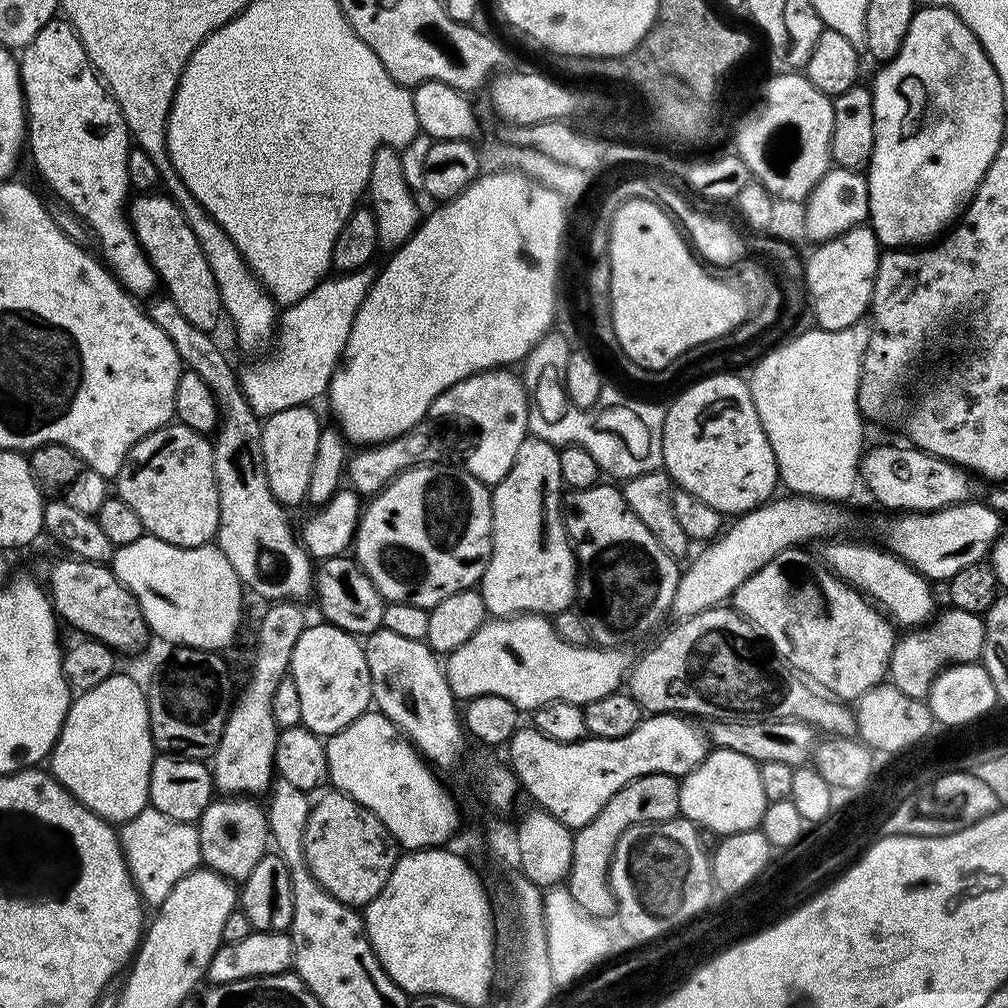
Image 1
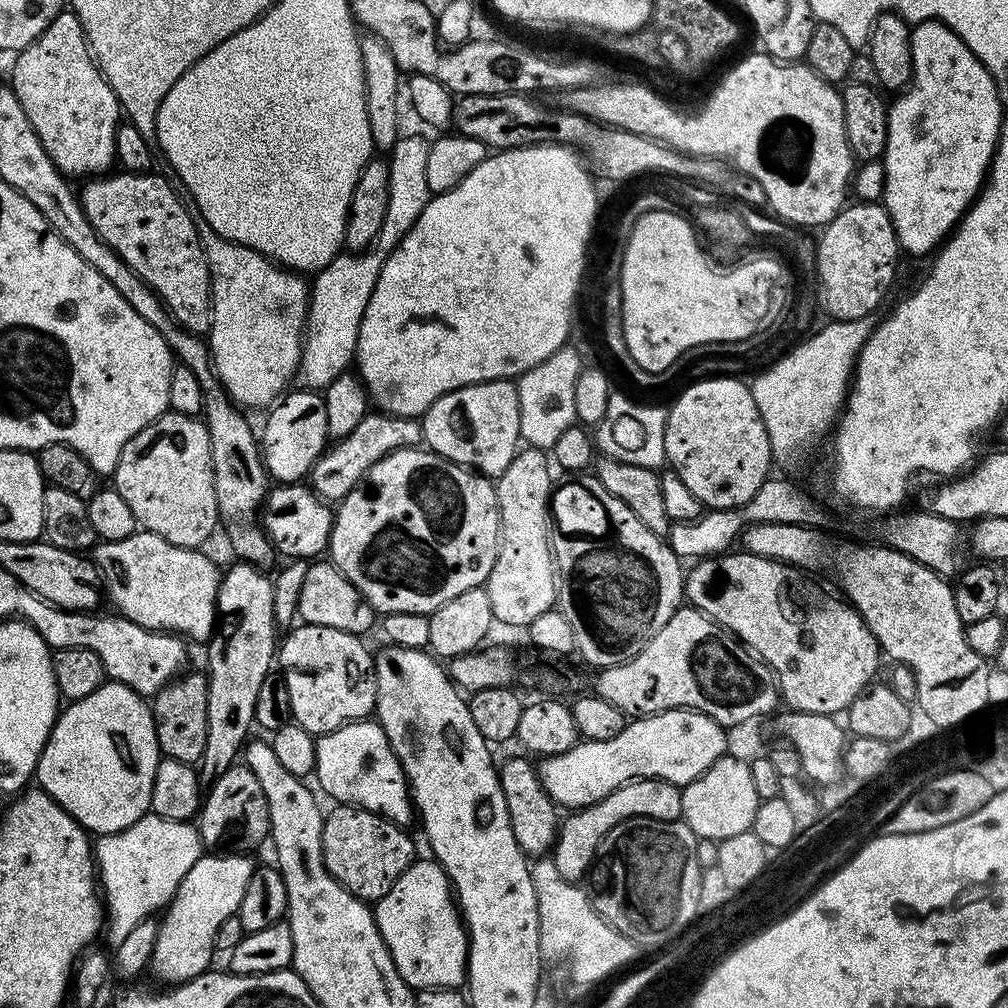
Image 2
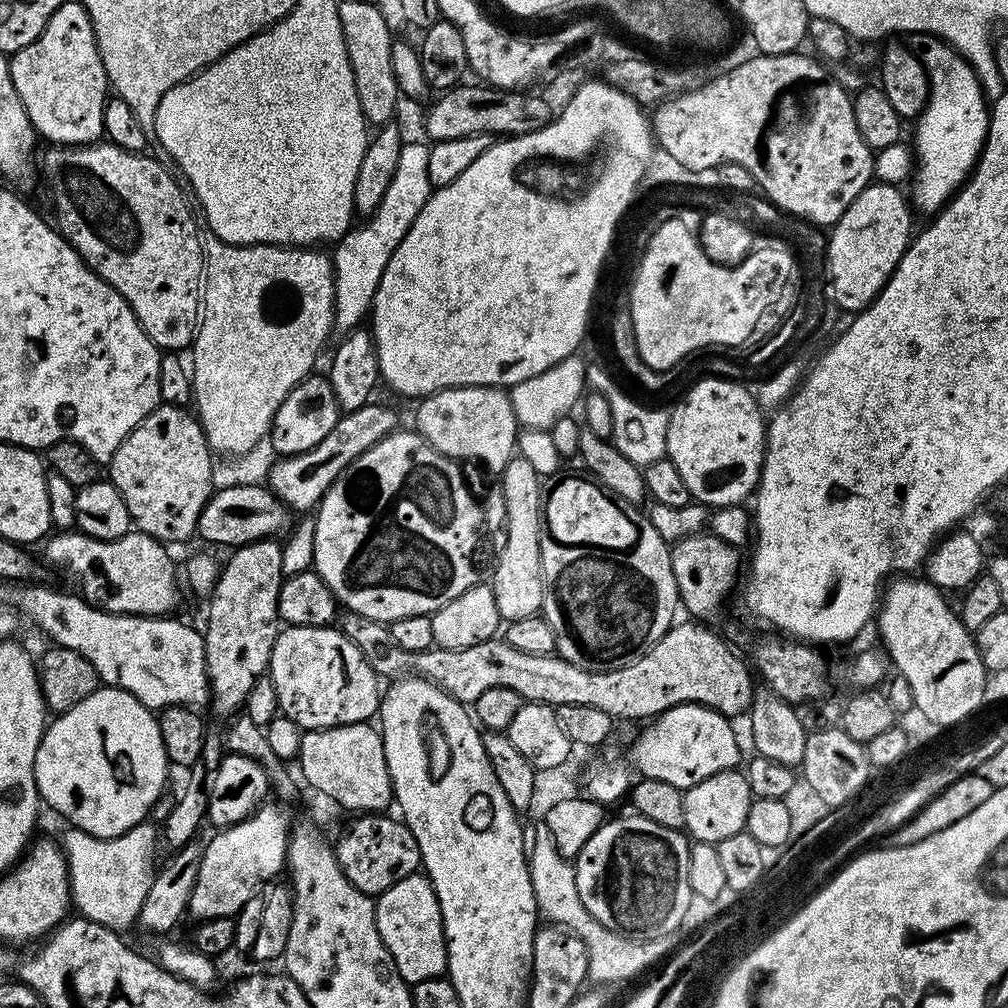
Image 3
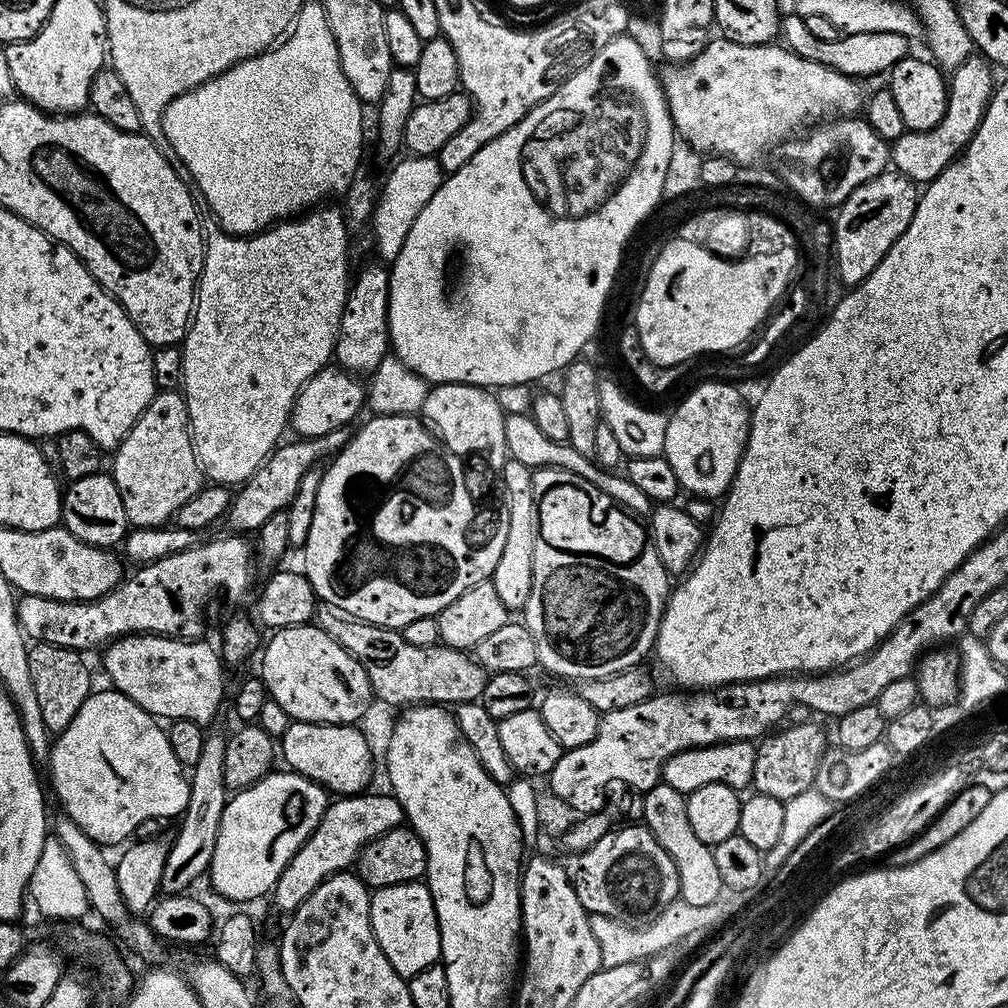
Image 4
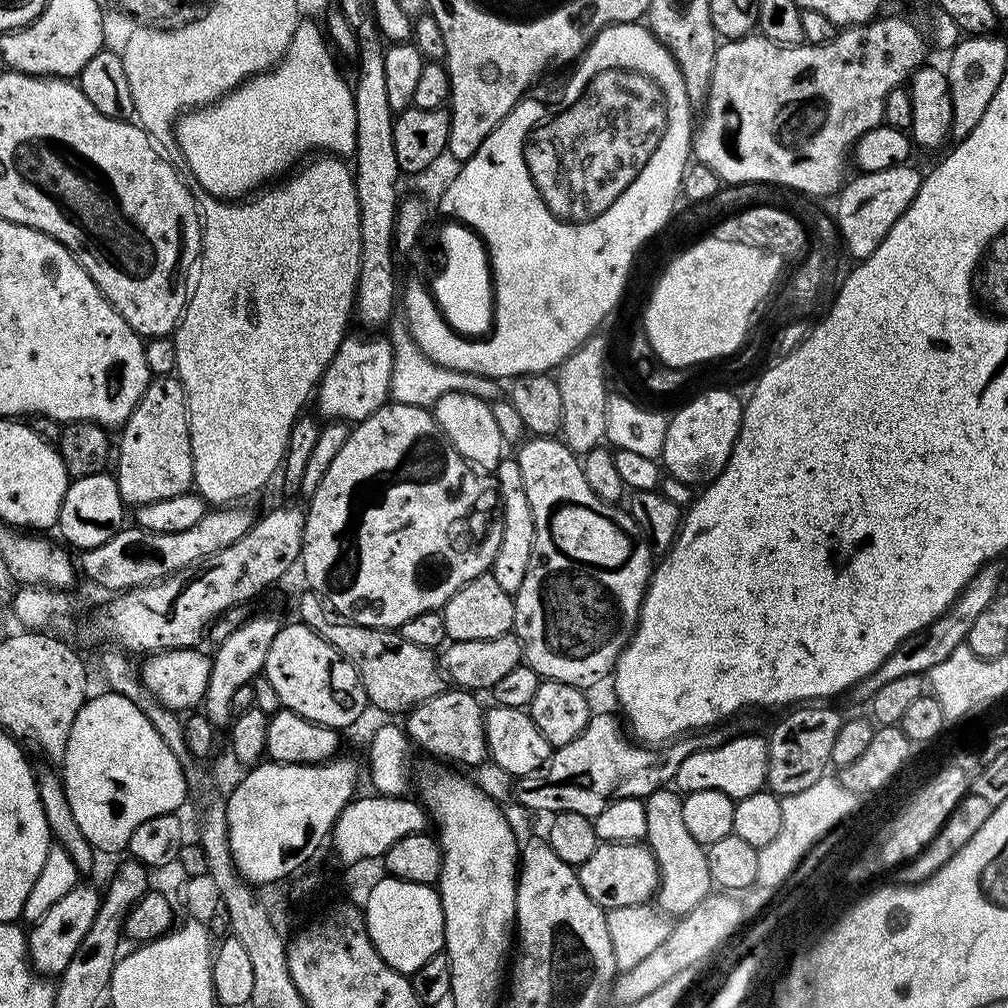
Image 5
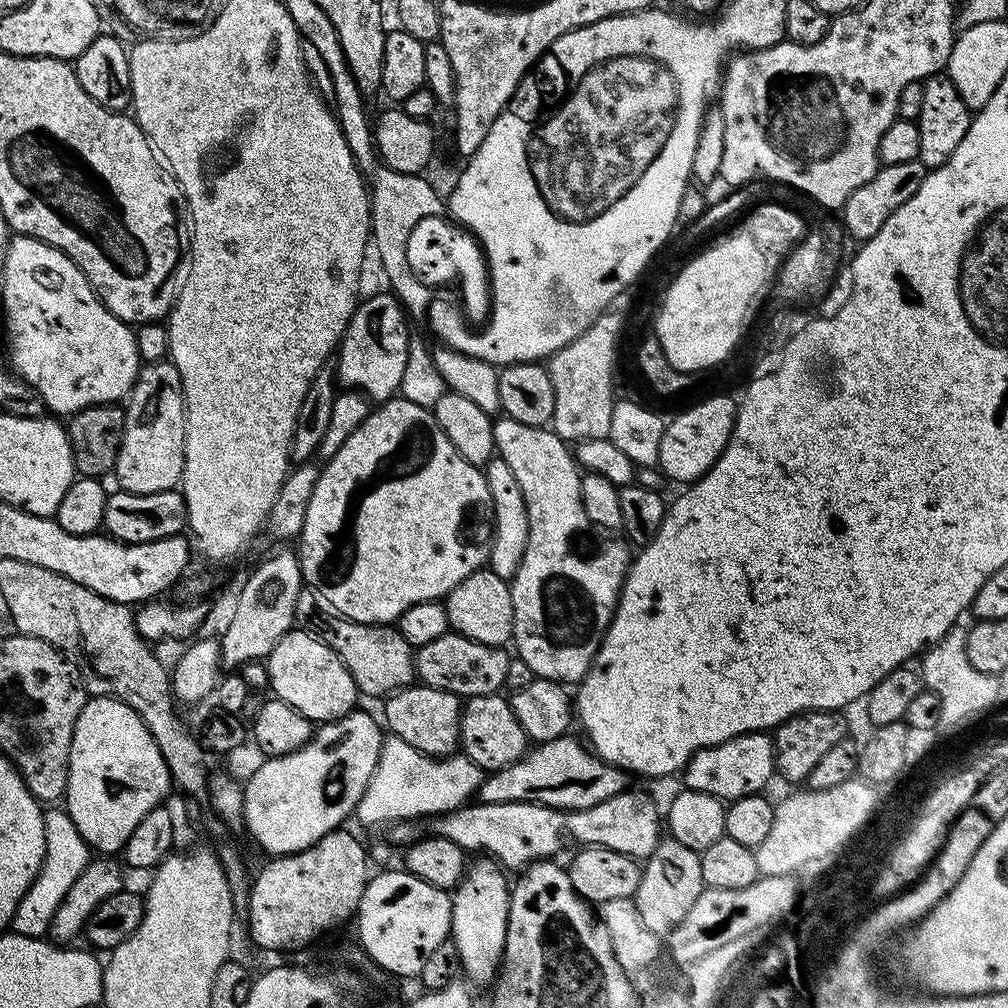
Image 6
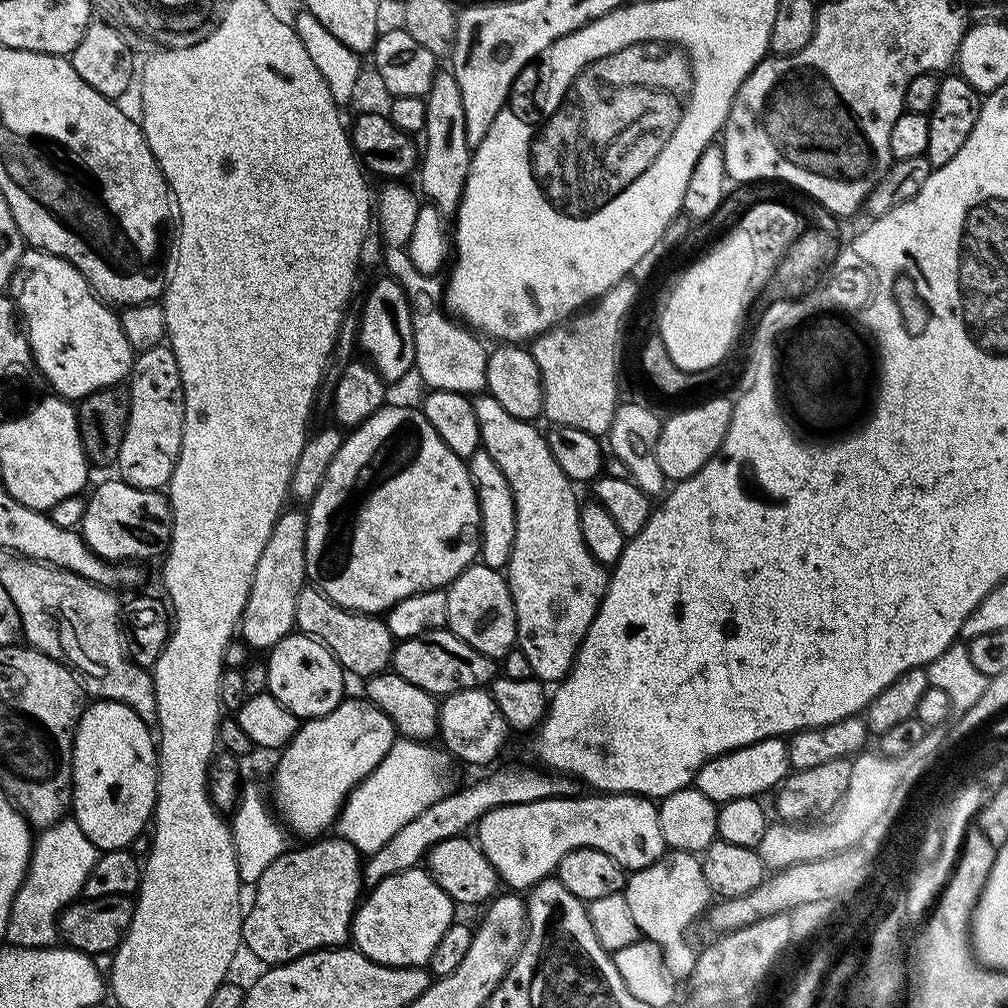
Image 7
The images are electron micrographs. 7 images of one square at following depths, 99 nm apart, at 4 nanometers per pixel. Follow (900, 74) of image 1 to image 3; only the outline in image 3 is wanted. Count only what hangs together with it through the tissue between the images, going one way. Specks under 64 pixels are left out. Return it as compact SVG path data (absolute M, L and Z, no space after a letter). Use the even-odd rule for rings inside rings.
M926 32L916 34L920 40L916 40L912 53L920 59L927 72L928 100L915 121L916 165L910 204L917 213L935 214L959 192L975 169L988 137L990 104L974 69L945 40Z

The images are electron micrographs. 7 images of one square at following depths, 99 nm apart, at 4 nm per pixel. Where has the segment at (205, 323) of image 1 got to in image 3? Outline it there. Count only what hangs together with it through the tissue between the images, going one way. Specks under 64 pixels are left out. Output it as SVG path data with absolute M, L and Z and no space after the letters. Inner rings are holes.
M107 142L52 146L47 150L49 152L42 156L42 180L52 191L52 208L56 211L54 224L60 235L93 272L122 294L150 342L168 354L191 349L202 315L204 246L196 233L193 209L188 209L189 197L183 187L180 189L176 185L177 177L172 177L149 154L122 150Z

